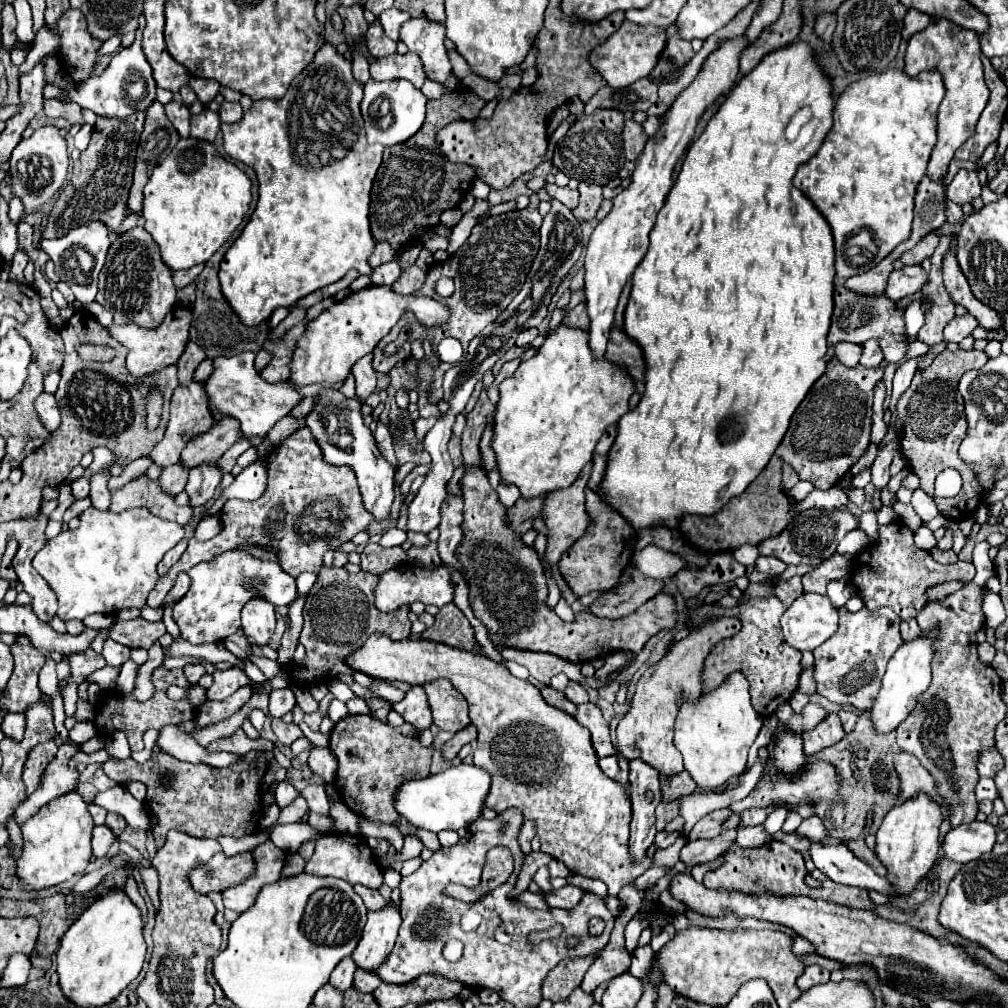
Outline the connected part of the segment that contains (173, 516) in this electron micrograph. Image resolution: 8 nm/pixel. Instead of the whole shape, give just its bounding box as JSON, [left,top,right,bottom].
[111,476,193,526]

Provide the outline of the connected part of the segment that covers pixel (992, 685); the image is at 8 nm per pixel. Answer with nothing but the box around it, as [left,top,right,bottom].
[897,582,1007,828]

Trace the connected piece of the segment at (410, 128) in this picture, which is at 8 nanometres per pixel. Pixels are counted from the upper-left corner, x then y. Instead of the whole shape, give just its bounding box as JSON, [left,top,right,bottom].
[361,80,427,146]

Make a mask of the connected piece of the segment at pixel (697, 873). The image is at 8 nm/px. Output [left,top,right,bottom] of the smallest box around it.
[689,857,723,882]

